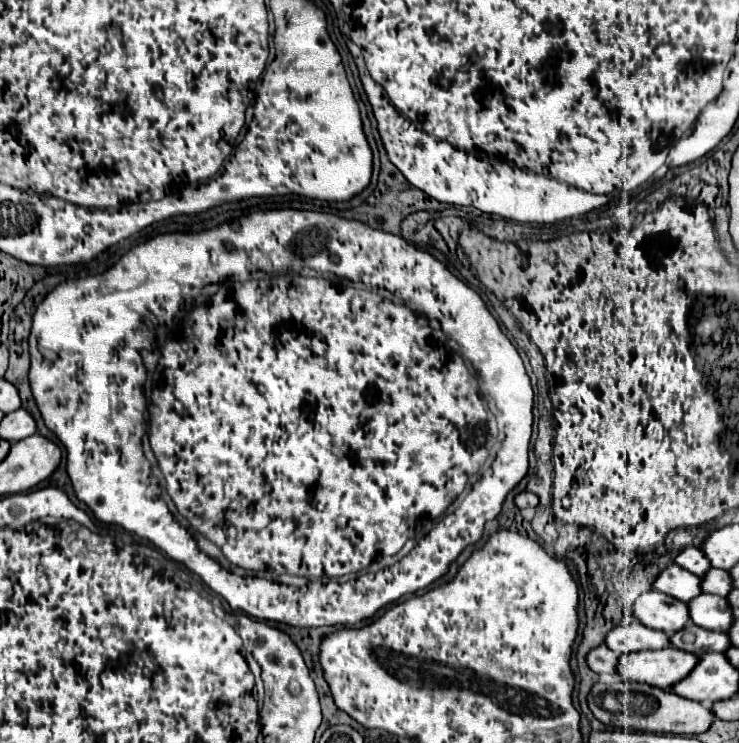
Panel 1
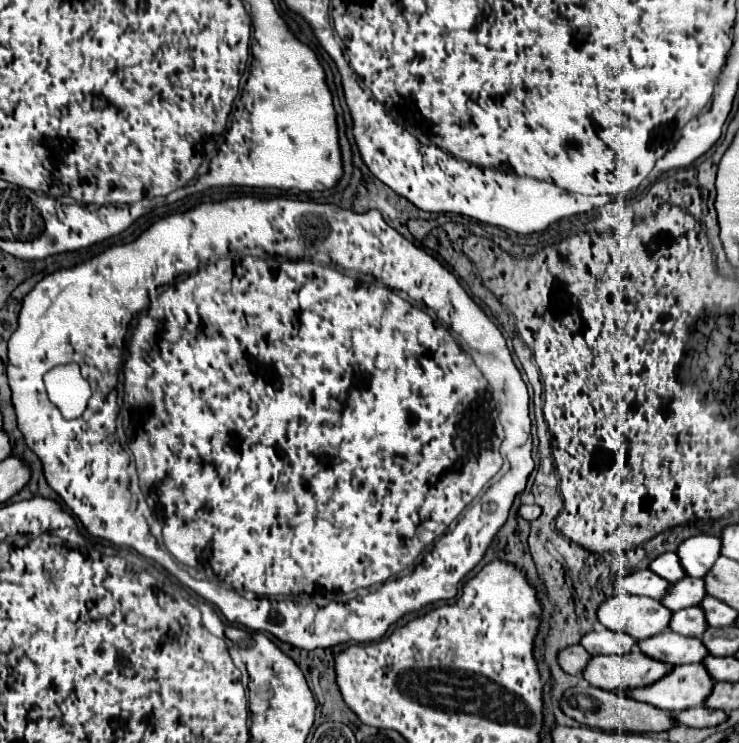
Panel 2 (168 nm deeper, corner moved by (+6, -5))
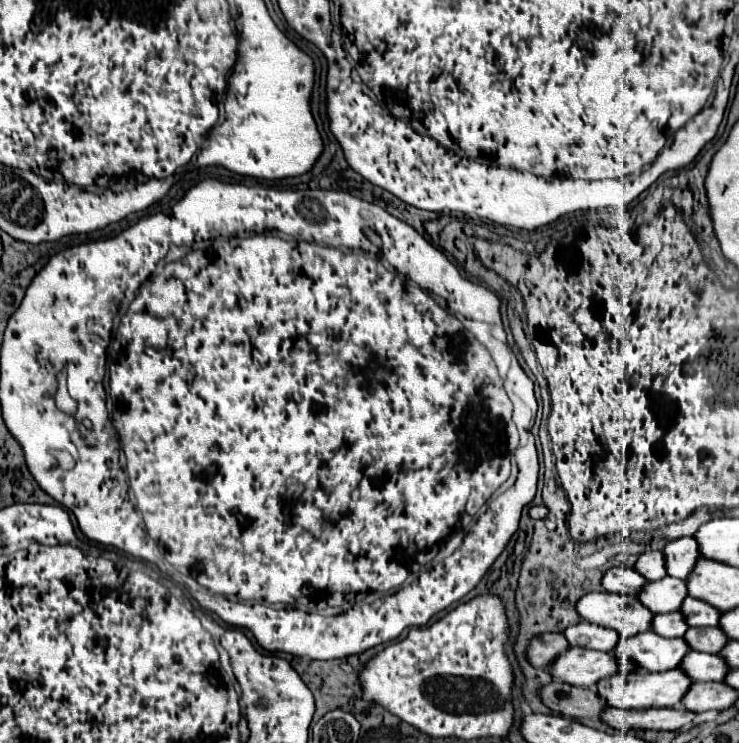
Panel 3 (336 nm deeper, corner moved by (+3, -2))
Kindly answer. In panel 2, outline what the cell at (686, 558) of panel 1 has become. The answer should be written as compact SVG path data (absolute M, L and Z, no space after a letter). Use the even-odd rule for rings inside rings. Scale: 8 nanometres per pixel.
M664 553L664 555L656 557L656 559L652 561L650 569L652 569L656 575L664 577L666 581L670 581L670 583L680 581L680 579L684 579L684 575L686 575L686 571L684 571L684 567L680 565L680 559L678 559L676 553Z

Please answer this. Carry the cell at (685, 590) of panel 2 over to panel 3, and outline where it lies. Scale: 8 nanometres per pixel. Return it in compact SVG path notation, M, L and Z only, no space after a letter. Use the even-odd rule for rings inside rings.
M665 576L661 580L647 582L639 590L637 600L647 610L651 610L653 614L659 614L659 612L675 612L675 610L679 610L685 596L687 596L685 582L679 580L679 578Z

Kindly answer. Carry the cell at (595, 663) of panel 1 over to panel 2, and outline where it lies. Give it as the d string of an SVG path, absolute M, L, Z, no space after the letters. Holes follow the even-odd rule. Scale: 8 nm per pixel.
M574 645L574 647L568 647L568 649L560 651L558 663L560 663L560 667L566 673L570 673L570 675L582 675L584 669L586 669L586 665L588 665L588 661L590 661L590 657L592 655L588 655L584 647Z

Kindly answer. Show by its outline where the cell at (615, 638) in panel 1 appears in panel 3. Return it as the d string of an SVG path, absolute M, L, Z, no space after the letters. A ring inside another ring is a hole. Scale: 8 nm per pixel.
M585 620L577 622L575 626L567 626L567 630L563 630L563 636L571 646L581 646L581 648L591 648L601 652L611 652L615 642L619 642L617 630L595 626Z

